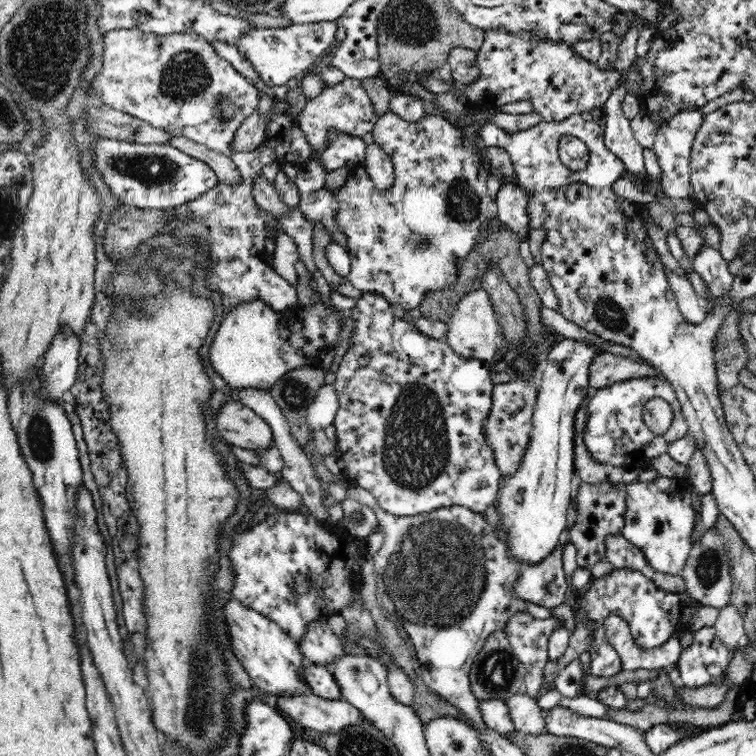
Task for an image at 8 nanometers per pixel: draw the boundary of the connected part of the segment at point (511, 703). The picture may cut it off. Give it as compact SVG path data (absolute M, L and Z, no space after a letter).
M526 692L513 694L505 700L516 731L526 734L546 733L543 710Z

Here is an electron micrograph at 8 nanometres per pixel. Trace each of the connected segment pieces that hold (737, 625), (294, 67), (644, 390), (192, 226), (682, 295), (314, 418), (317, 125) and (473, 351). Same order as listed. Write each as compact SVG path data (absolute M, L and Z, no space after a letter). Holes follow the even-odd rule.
M732 602L719 609L719 615L713 627L719 640L730 649L730 652L748 645L744 619L737 612L736 607L732 605Z
M310 22L277 28L254 28L239 38L237 49L243 54L258 73L260 86L275 92L290 80L301 80L314 68L320 56L330 48L338 30L338 22Z
M663 376L631 378L598 389L592 392L586 409L582 439L592 460L602 465L622 467L630 458L639 456L655 459L667 453L671 442L689 434L676 391ZM654 398L667 400L673 411L672 422L664 434L655 434L643 421L644 404Z
M262 143L256 150L237 152L229 157L235 162L243 179L239 185L229 185L219 180L216 186L197 199L173 207L169 212L130 205L113 208L105 228L104 252L114 265L118 265L136 256L138 248L150 238L171 236L181 246L190 246L191 242L191 246L206 256L204 282L208 290L220 293L224 315L246 300L264 300L274 311L296 306L296 288L278 275L273 266L268 266L265 260L264 243L268 238L282 233L279 217L263 210L252 194L255 178L262 175L261 170L266 164L276 160L275 152Z
M665 268L665 274L682 316L691 325L700 325L707 314L703 302L694 291L692 284L686 277L674 274L668 268Z
M324 383L316 392L313 402L308 406L306 423L312 431L324 429L333 424L339 410L339 399L335 386Z
M344 80L338 84L325 86L324 90L307 100L305 109L293 123L304 131L307 141L315 152L325 155L330 149L331 131L340 134L362 138L364 134L372 132L374 124L379 116L376 116L374 105L370 101L368 92L362 87L359 80Z
M480 288L464 296L446 324L448 324L448 334L444 341L456 351L456 354L464 358L489 361L492 364L495 362L496 350L498 350L496 338L498 338L501 327L487 291Z

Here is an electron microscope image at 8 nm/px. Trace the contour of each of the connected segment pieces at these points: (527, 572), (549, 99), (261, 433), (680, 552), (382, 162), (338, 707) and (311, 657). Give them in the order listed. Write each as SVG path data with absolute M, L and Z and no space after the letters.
M576 494L571 500L570 513L568 526L556 550L539 564L524 566L516 582L512 584L514 595L518 595L520 599L549 609L554 609L567 600L568 577L562 566L562 552L564 546L571 543L569 530L574 526Z
M500 27L486 30L481 49L477 51L480 74L472 85L446 83L432 73L415 74L413 79L435 94L453 94L472 111L495 111L514 100L532 98L534 111L548 122L562 122L573 114L587 113L604 106L610 93L622 80L618 70L603 70L582 58L568 42L539 38L534 30L508 34Z
M239 401L226 402L216 415L216 432L230 445L263 452L275 446L268 423Z
M680 477L654 478L652 482L627 483L625 523L620 534L638 547L651 571L680 575L693 546L692 532L696 526L696 512L692 506L692 492Z
M376 143L366 146L365 160L359 171L368 175L378 191L391 187L395 179L392 159Z
M310 692L298 697L276 697L276 708L288 720L331 735L366 720L360 710L348 702L322 698Z
M325 620L308 624L297 642L307 662L317 665L333 664L334 659L345 652L340 638Z

